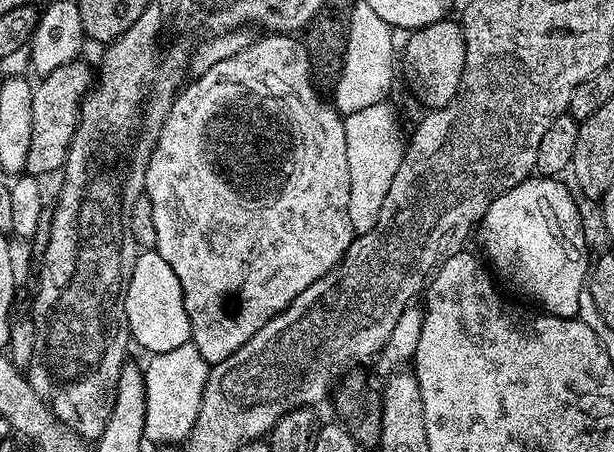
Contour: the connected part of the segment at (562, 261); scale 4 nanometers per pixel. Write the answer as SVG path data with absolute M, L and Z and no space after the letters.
M533 175L510 187L510 191L498 195L498 199L490 203L486 215L480 220L478 237L480 233L480 245L485 253L483 256L494 270L495 276L501 282L504 280L510 288L517 289L525 297L525 302L555 317L578 318L578 295L586 287L590 256L588 257L588 241L584 238L584 221L580 218L580 209L576 206L571 191L562 182L555 177Z

